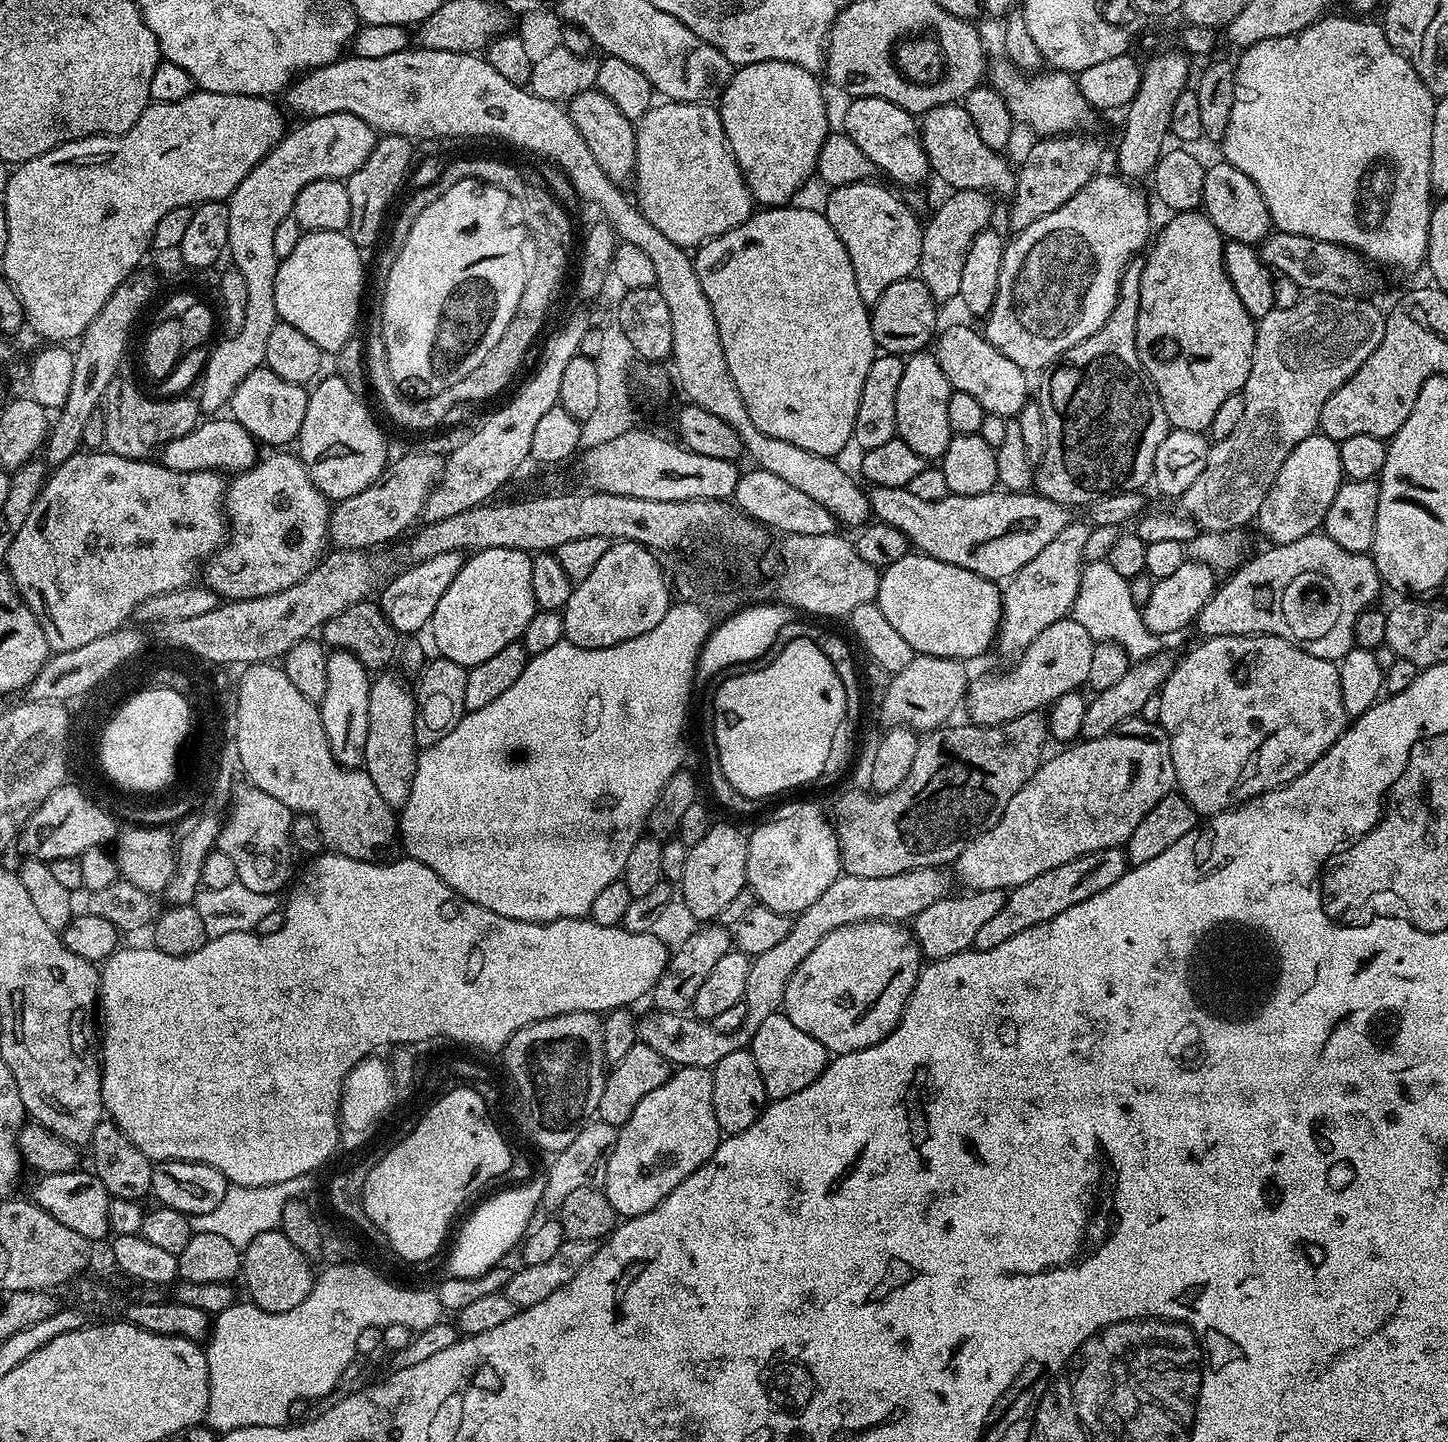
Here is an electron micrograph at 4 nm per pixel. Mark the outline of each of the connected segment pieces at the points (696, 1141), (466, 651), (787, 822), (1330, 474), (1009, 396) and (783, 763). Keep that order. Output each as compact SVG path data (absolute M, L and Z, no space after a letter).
M677 1067L672 1076L662 1082L662 1086L658 1086L658 1090L650 1090L650 1094L646 1094L646 1098L634 1106L634 1114L630 1114L628 1121L619 1125L616 1145L608 1156L608 1165L604 1167L602 1177L602 1190L610 1206L614 1206L617 1217L631 1218L654 1210L658 1202L666 1199L683 1180L690 1178L694 1170L698 1170L716 1153L721 1139L718 1118L714 1114L711 1071L706 1068Z
M482 548L473 551L458 570L454 582L446 586L438 610L434 610L430 621L439 655L450 662L458 662L463 668L473 668L478 662L498 654L502 646L517 643L523 637L530 618L538 611L534 602L534 585L530 582L532 556L513 548Z
M796 804L785 816L776 816L773 820L758 825L753 832L749 831L747 837L747 887L759 903L783 916L792 918L804 912L806 906L814 906L814 902L822 898L822 890L826 890L826 886L830 886L830 882L834 882L842 874L836 829L829 813L825 809L823 812L816 804Z
M1314 434L1298 442L1298 446L1290 450L1290 458L1282 462L1282 470L1278 470L1278 478L1274 478L1274 486L1270 486L1262 502L1258 517L1261 534L1268 542L1278 545L1298 542L1298 538L1306 538L1317 531L1323 525L1326 510L1330 510L1330 502L1334 502L1334 494L1338 494L1344 479L1337 441L1323 434Z
M952 324L939 333L934 344L934 355L942 366L942 372L955 391L971 394L982 402L985 413L1005 418L1019 417L1024 405L1029 403L1028 380L1025 369L1006 358L979 331L964 324Z
M803 636L794 638L765 662L758 670L746 674L733 674L715 685L716 697L712 700L712 736L716 753L722 766L722 774L728 788L748 796L757 802L763 796L776 796L791 788L800 788L816 780L824 772L828 759L833 759L832 743L844 721L846 690L842 678L830 666L830 658L822 654L815 639Z

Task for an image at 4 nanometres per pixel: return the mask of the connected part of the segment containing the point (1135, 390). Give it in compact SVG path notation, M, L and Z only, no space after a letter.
M1143 259L1130 261L1120 279L1118 302L1114 310L1110 310L1110 318L1106 318L1106 322L1102 322L1102 326L1094 334L1090 334L1090 338L1078 342L1078 346L1059 357L1058 363L1051 369L1053 372L1048 380L1049 405L1047 404L1050 411L1046 416L1048 437L1043 457L1034 472L1035 491L1048 500L1065 506L1088 506L1110 492L1143 489L1143 484L1152 480L1154 454L1158 454L1158 446L1162 446L1162 438L1166 438L1170 425L1162 410L1156 387L1144 373L1136 349L1143 269Z

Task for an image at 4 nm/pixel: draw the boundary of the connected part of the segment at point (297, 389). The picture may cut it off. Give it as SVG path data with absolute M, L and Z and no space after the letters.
M266 366L254 369L234 390L230 401L231 419L239 422L249 434L261 444L288 446L295 441L302 430L302 420L306 418L309 389L303 384L286 382L278 378Z

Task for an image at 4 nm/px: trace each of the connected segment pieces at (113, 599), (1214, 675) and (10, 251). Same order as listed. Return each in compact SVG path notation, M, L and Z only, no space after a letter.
M79 450L50 472L44 481L44 488L36 495L34 510L30 510L22 530L18 530L18 538L14 538L14 546L10 546L6 571L16 584L26 606L38 618L42 634L46 634L46 642L53 653L78 650L78 646L86 646L86 642L94 642L94 638L102 638L102 634L110 634L125 627L127 620L124 619L131 617L136 607L146 602L146 598L189 587L195 581L192 580L195 576L197 579L202 562L215 556L224 547L230 532L226 523L225 477L217 471L180 473L164 467L160 462L152 463L151 459L131 460L107 450Z
M1263 634L1209 636L1199 642L1201 644L1181 664L1179 661L1173 667L1168 679L1164 681L1164 686L1158 693L1158 701L1160 700L1158 723L1164 729L1170 742L1170 754L1176 775L1175 787L1178 789L1179 795L1184 796L1186 802L1190 802L1190 806L1197 814L1207 818L1215 816L1217 812L1229 811L1264 792L1273 792L1276 788L1283 788L1285 784L1289 784L1291 780L1298 778L1306 770L1310 770L1310 766L1314 766L1314 762L1318 762L1318 758L1322 758L1322 754L1326 754L1326 750L1330 750L1330 746L1334 746L1334 742L1338 742L1338 738L1350 723L1350 717L1342 702L1339 667L1326 658L1314 658L1314 654L1310 654L1307 647L1294 644L1291 640L1284 639L1283 636L1265 636Z
M193 92L190 98L182 98L182 102L169 104L149 103L148 108L121 136L88 136L84 140L72 140L68 144L60 144L38 158L30 158L24 164L13 167L8 177L8 185L2 194L2 207L6 210L6 254L2 258L2 275L9 280L18 294L24 307L24 318L29 329L33 328L44 342L76 342L79 341L90 322L98 316L102 306L110 298L125 279L141 267L140 259L144 251L149 251L154 226L158 226L167 212L175 208L192 208L197 204L205 204L211 200L227 201L233 190L258 166L258 162L282 139L286 131L284 116L272 105L271 99L263 96L247 96L246 94L218 94L217 92Z

